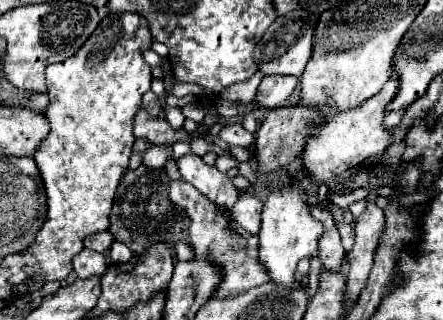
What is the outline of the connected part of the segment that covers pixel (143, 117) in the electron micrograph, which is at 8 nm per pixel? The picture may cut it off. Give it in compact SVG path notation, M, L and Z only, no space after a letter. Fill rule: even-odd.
M140 108L134 116L134 136L136 138L148 138L150 144L174 144L174 142L190 142L198 138L198 132L184 132L174 130L166 120L152 118L144 108Z

